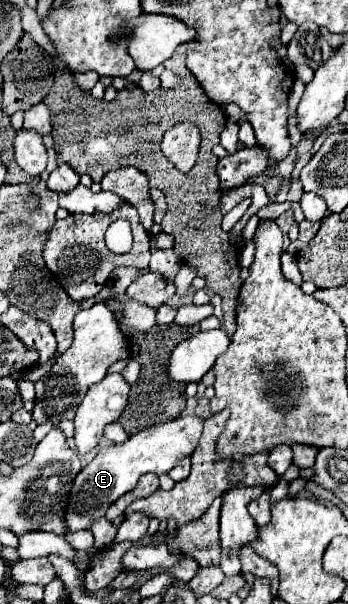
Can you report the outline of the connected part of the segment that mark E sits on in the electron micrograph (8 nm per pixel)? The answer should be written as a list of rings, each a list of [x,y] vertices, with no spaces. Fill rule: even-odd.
[[[196,415],[176,417],[172,421],[154,425],[132,435],[128,441],[120,445],[110,445],[98,451],[98,455],[76,475],[66,507],[66,531],[74,533],[80,529],[88,529],[96,519],[106,515],[106,509],[124,493],[136,487],[138,479],[144,473],[168,473],[182,457],[190,457],[198,445],[202,435],[202,419]]]

